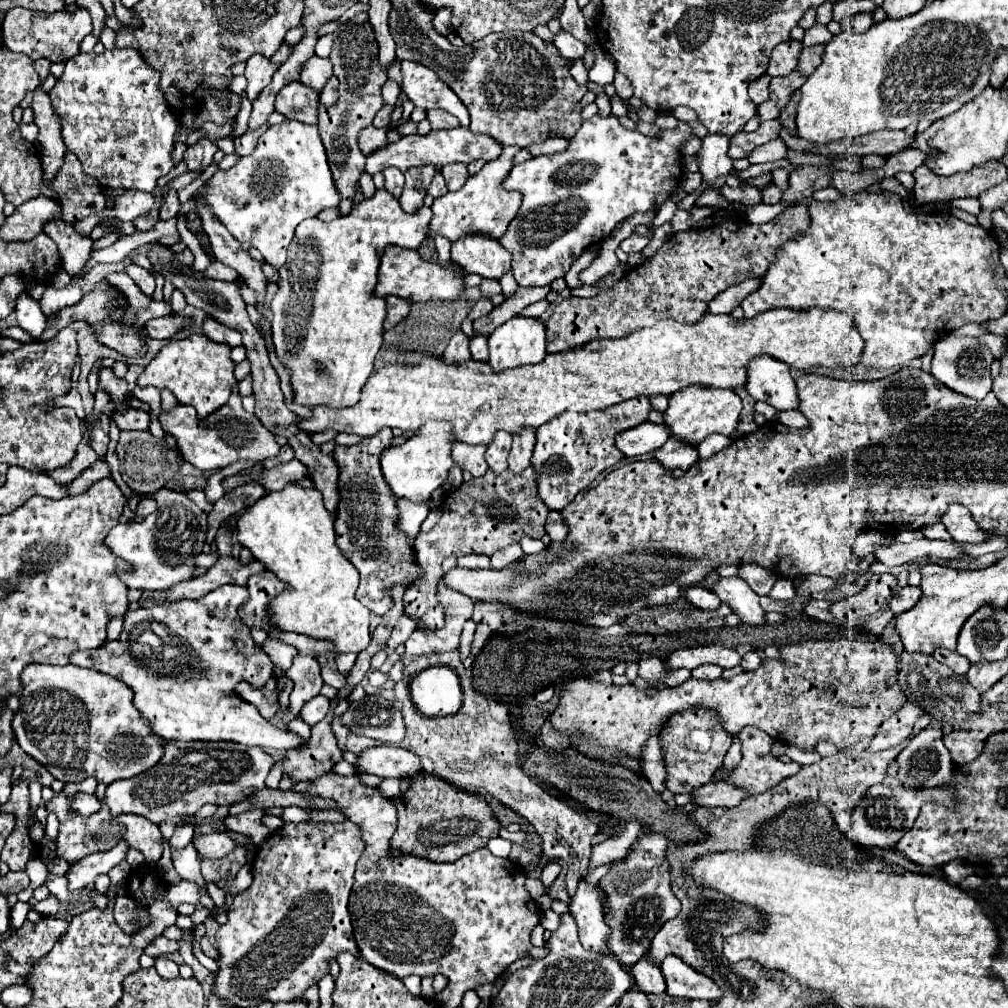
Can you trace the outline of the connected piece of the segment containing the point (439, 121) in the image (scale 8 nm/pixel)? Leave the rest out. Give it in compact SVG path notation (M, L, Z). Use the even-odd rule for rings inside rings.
M430 109L430 111L426 111L426 115L428 115L432 129L454 129L454 127L458 127L458 119L454 119L448 111Z

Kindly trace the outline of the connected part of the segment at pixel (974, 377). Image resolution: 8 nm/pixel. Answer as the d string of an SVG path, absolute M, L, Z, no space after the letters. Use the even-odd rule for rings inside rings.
M946 335L934 345L934 359L932 359L932 375L944 383L946 387L954 389L956 393L982 399L992 387L990 377L990 365L994 361L994 355L988 347L980 345L978 337L958 337L958 335Z

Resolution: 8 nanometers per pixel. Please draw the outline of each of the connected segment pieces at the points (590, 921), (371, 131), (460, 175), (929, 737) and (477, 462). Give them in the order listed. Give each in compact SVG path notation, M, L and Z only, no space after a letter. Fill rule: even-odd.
M584 877L578 885L576 895L572 897L570 913L574 915L574 921L578 925L582 947L586 947L588 951L612 955L612 951L606 947L606 939L610 937L610 927L606 927L596 885L586 885Z
M366 127L360 133L358 145L364 155L368 155L372 149L378 149L378 145L388 145L388 129L376 129L376 127Z
M448 163L440 171L442 171L450 191L458 191L466 183L466 179L468 179L468 169L466 169L464 163Z
M940 721L922 729L898 755L898 779L904 787L936 787L950 781L954 763L942 743Z
M462 441L452 443L454 463L462 471L470 471L472 477L482 477L488 469L484 453L486 453L486 445L468 445L468 443L462 443Z

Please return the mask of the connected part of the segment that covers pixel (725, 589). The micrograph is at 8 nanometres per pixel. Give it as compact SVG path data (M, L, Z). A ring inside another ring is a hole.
M718 577L710 589L720 597L722 603L730 605L732 611L746 625L764 625L764 611L758 603L758 595L740 577Z

